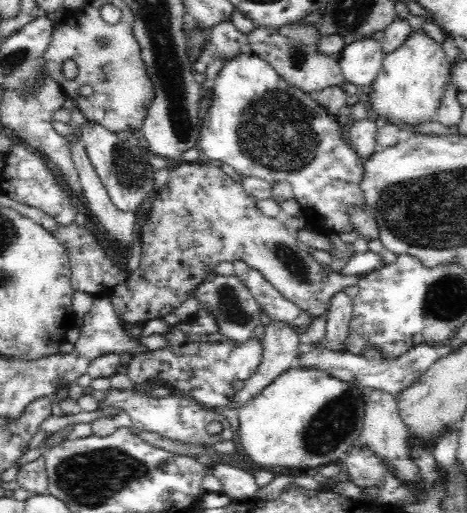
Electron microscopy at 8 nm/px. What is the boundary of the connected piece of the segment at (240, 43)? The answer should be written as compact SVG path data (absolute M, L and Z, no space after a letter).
M231 20L217 24L211 31L207 42L202 46L200 56L220 56L224 62L237 54L251 54L252 50L245 35L241 34Z

